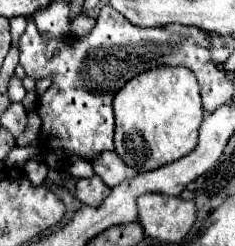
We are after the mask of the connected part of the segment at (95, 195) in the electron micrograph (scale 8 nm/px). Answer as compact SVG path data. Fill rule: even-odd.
M97 175L87 177L87 179L79 179L77 181L77 199L89 207L99 207L103 203L103 199L109 195L109 187L97 179Z

